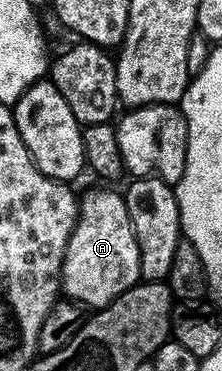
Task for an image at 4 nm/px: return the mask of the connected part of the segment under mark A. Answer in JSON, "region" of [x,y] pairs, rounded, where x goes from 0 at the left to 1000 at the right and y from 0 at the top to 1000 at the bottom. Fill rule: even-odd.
{"region":[[[514,507],[405,512],[351,547],[351,598],[297,660],[270,782],[374,827],[495,822],[532,795],[631,760],[631,679],[577,582],[563,531]]]}

